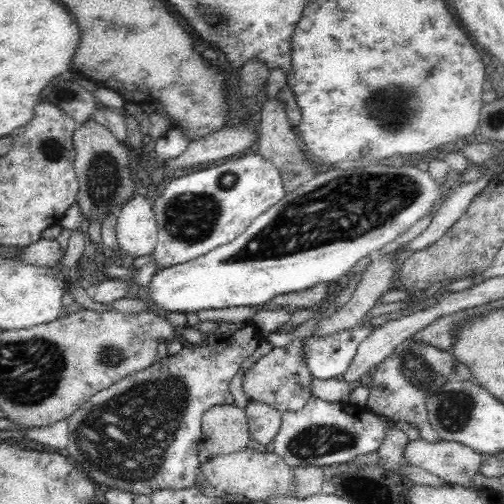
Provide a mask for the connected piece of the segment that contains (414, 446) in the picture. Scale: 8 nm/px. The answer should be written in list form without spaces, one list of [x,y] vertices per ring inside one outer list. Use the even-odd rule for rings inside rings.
[[[422,437],[410,438],[403,448],[407,464],[439,476],[444,483],[472,488],[474,475],[487,456],[458,441],[430,442]]]

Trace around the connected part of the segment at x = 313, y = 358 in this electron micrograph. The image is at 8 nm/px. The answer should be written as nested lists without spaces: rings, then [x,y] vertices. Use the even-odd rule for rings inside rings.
[[[369,324],[355,326],[333,335],[306,339],[305,363],[310,374],[319,379],[330,379],[344,374],[357,354],[362,340],[374,330]]]

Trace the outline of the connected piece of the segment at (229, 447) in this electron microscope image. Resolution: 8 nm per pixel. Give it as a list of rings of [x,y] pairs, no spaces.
[[[235,404],[210,408],[202,416],[201,427],[201,446],[209,452],[209,457],[238,452],[248,446],[246,409]]]

